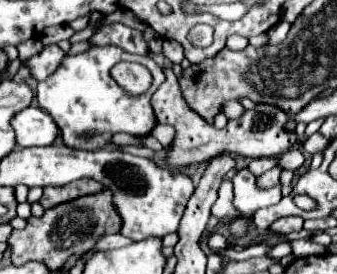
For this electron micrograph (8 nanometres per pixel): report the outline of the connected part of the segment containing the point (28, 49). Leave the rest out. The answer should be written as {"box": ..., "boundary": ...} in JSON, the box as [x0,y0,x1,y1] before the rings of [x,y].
{"box":[17,38,44,62],"boundary":[[[31,38],[17,46],[19,59],[24,62],[25,58],[29,58],[29,56],[37,54],[37,52],[40,52],[43,47],[44,45],[41,42],[40,38]]]}

